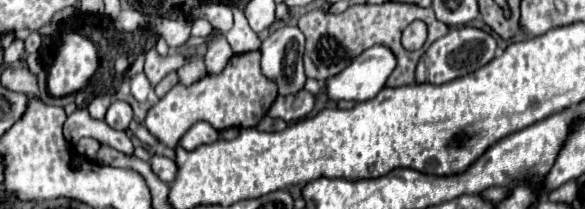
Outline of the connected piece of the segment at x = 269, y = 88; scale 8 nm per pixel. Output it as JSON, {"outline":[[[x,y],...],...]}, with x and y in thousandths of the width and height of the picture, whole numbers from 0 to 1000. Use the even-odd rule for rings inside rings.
{"outline":[[[444,239],[400,258],[386,325],[373,354],[352,354],[338,392],[315,411],[301,402],[270,498],[263,498],[246,574],[246,603],[263,641],[277,689],[297,708],[311,641],[335,593],[338,574],[359,584],[369,622],[386,612],[431,612],[438,603],[455,536],[462,526],[465,488],[475,459],[475,411],[468,383],[455,373],[444,344]]]}

